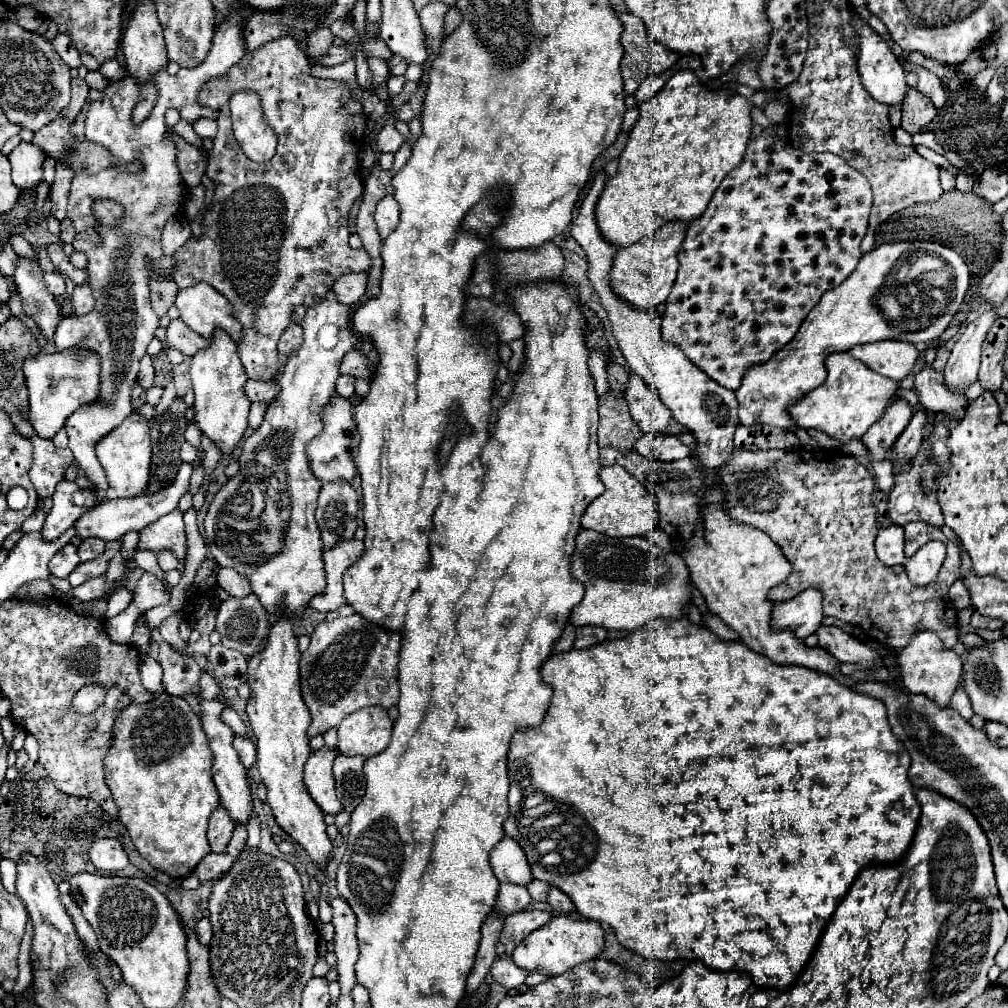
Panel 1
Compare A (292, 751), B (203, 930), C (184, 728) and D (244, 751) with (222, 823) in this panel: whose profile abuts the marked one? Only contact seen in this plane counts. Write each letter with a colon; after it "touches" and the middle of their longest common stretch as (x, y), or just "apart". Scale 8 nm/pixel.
A: apart
B: apart
C: touches (207, 829)
D: apart

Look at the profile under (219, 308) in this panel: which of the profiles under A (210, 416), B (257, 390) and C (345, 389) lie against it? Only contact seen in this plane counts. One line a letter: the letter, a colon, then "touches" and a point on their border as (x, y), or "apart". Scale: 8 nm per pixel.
A: touches (226, 333)
B: apart
C: apart

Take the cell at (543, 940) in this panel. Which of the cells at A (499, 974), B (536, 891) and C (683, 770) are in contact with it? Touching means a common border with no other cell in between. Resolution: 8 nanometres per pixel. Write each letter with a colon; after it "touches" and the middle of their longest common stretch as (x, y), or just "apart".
A: touches (518, 965)
B: apart
C: touches (594, 920)

